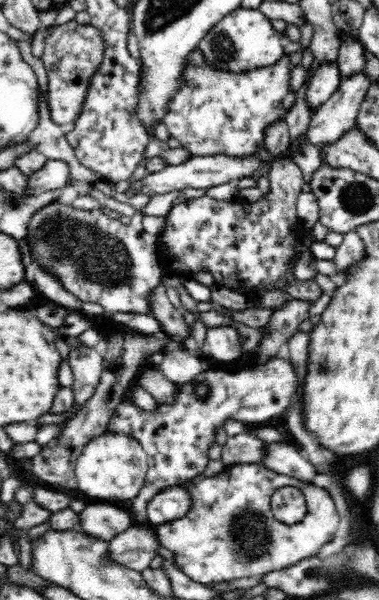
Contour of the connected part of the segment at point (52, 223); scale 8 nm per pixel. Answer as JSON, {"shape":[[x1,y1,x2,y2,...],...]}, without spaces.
{"shape":[[134,190,128,201,136,213,129,220,111,218,102,210,74,210,66,205,50,204,43,207,28,226,30,245,36,253,39,267,49,269,64,284,64,287,82,301,94,301,105,310,105,319,114,314,129,313,134,315,152,314,150,303,153,291,161,284,163,267,159,261,159,238,146,232,142,227,143,191]]}

